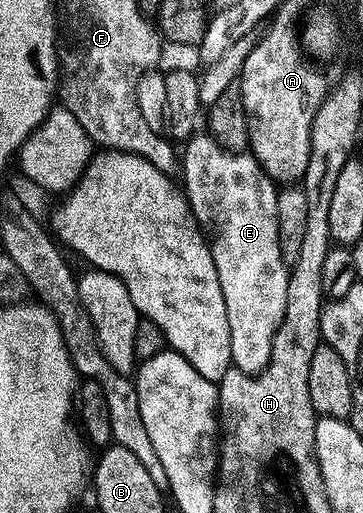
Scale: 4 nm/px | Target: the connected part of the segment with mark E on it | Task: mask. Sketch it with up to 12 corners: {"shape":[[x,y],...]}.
{"shape":[[184,143],[183,189],[260,374],[287,308],[278,187],[252,153]]}

